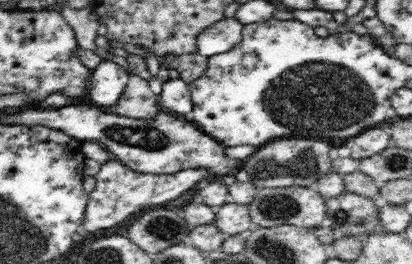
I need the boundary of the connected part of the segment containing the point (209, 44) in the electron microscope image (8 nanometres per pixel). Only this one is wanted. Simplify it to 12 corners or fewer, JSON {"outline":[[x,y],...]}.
{"outline":[[224,18],[202,29],[196,54],[226,53],[242,39],[244,24]]}

